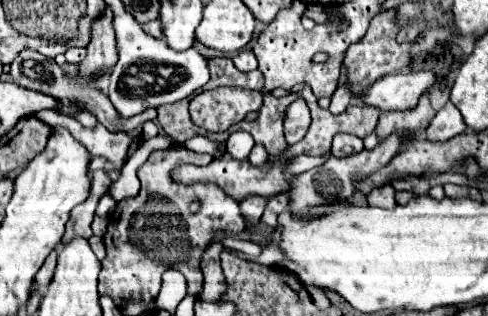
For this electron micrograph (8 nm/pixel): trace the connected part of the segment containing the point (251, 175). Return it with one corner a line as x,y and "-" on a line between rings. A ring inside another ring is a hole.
224,153
222,157
210,161
208,165
204,167
198,167
198,165
190,165
190,163
184,163
184,165
178,165
176,169
172,169
172,179
176,183
182,183
182,185
194,185
194,183
214,183
218,185
220,189
226,191
226,195
230,195
232,199
236,201
242,201
250,195
260,195
260,197
272,197
276,193
282,193
288,189
288,183
290,183
290,177
286,177
282,173
282,165
286,163
284,159
274,159
272,161
274,165
270,169
256,169
252,167
248,161
236,161
234,157
230,157
228,153

